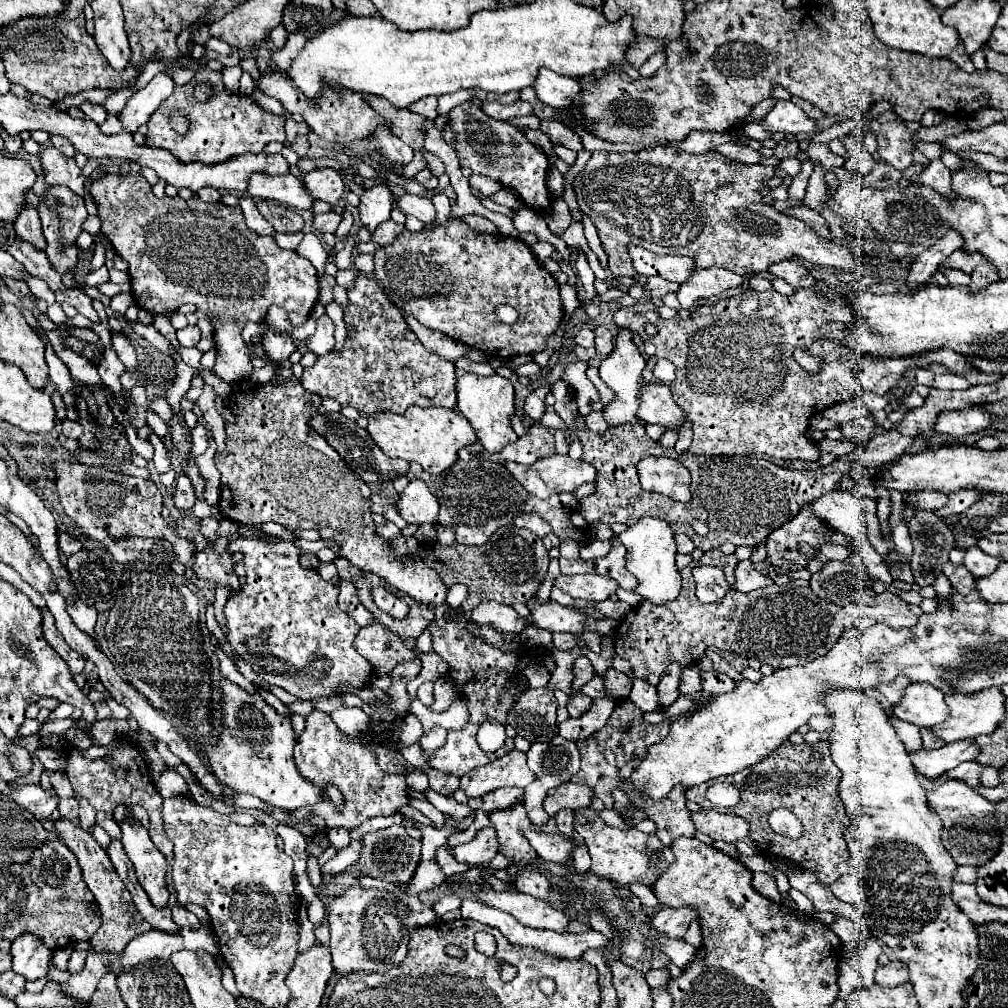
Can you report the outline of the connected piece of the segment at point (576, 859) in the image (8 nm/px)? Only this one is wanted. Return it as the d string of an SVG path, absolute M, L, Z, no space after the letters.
M579 846L579 850L573 854L573 866L577 868L577 872L587 872L589 870L587 846Z

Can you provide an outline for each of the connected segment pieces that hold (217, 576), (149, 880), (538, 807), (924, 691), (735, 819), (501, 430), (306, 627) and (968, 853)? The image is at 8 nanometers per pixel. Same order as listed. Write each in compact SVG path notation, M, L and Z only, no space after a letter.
M217 538L215 544L207 544L205 550L195 552L193 570L199 578L229 586L233 592L239 590L239 578L233 572L233 556L227 552L227 538Z
M127 818L119 822L119 828L121 828L123 850L135 868L139 884L143 886L143 890L157 908L167 906L169 892L165 886L165 874L167 874L165 856L155 848L147 828L143 828L137 820Z
M555 736L547 742L535 742L531 746L531 750L527 752L527 762L529 762L529 768L535 772L535 780L525 788L523 802L525 802L525 810L527 810L529 820L541 830L549 820L549 814L543 810L543 798L551 792L551 788L557 788L559 782L567 782L573 774L577 774L581 758L579 758L579 750L577 750L575 742L565 740L561 736Z
M915 682L905 690L903 702L893 706L893 714L915 726L935 726L947 720L947 704L943 692L927 682Z
M699 810L691 814L699 832L709 834L713 840L739 842L749 836L749 822L737 814L723 814L717 810Z
M463 372L457 376L455 382L457 390L457 408L459 412L471 422L479 442L487 452L499 452L507 444L517 440L517 434L511 428L509 416L515 412L513 406L513 384L507 378L501 378L499 374L493 376L477 376L471 372Z
M235 540L231 544L233 552L245 554L247 584L241 586L239 594L231 596L223 608L225 614L225 640L235 648L235 652L245 658L255 674L275 686L281 686L289 694L301 700L327 698L335 694L341 684L351 684L353 688L363 688L371 680L371 664L361 658L353 648L353 638L359 632L359 624L343 614L337 606L339 588L325 582L317 570L301 568L299 550L291 542L267 544L259 540Z
M947 780L939 784L935 790L931 790L931 782L925 782L925 788L927 788L927 800L931 808L943 820L943 844L953 856L953 860L959 866L961 864L981 866L983 862L989 862L997 854L1001 844L1001 834L995 822L993 802L989 802L975 788L971 788L969 784L961 780Z

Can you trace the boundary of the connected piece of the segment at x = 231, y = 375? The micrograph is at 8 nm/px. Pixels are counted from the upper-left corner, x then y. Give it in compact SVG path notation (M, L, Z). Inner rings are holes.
M105 174L103 178L93 182L91 194L99 206L101 234L107 236L115 252L129 262L127 274L137 308L157 316L157 314L173 314L179 310L179 306L193 304L205 316L209 316L215 322L215 348L217 348L217 362L213 372L227 384L249 380L255 370L253 358L265 360L275 370L281 368L281 364L273 362L267 356L261 342L247 344L241 338L241 328L237 328L233 318L239 318L241 324L247 322L263 324L267 322L267 308L271 304L277 304L287 310L291 326L297 328L305 324L313 306L319 300L319 282L315 268L311 266L309 260L301 258L295 250L281 250L269 236L259 236L247 230L239 206L227 206L223 202L205 204L199 200L199 196L193 196L191 200L183 200L179 196L155 198L149 182L141 174L135 176Z

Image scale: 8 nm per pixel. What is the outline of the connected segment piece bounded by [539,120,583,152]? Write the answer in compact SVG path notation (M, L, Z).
M541 120L539 128L549 136L549 140L553 144L563 144L563 146L575 150L575 152L583 148L579 136L575 132L571 132L567 126L563 126L561 122L557 122L557 120Z

